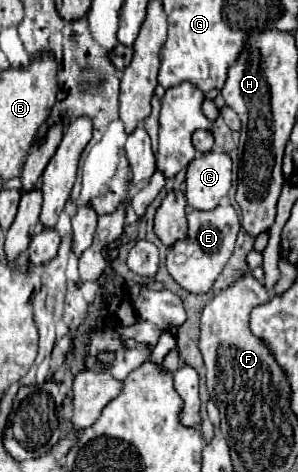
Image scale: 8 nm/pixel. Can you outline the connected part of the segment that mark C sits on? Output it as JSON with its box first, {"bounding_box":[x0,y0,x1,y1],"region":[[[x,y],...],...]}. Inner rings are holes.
{"bounding_box":[186,153,232,209],"region":[[[204,153],[188,165],[186,201],[192,209],[214,209],[232,185],[232,161],[226,153]]]}

